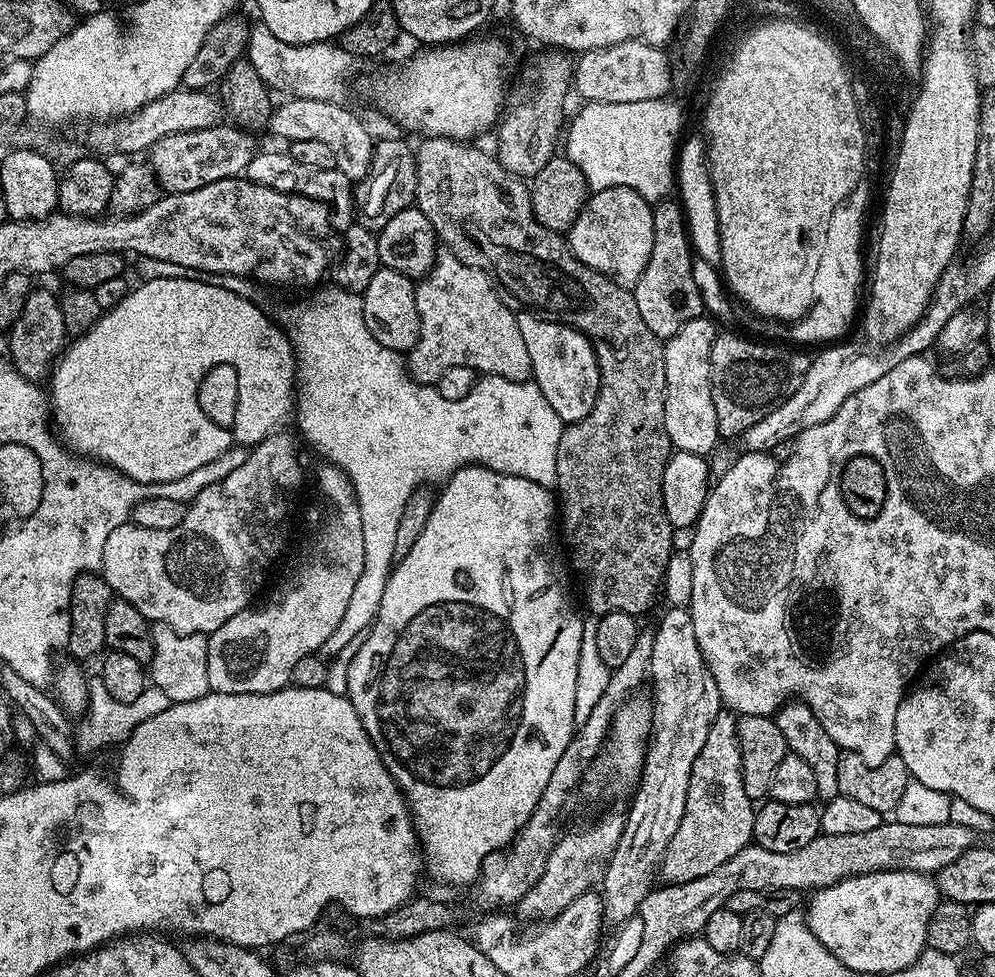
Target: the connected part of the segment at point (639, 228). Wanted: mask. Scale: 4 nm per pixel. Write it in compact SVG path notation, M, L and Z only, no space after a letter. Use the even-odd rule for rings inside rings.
M610 186L609 189L598 189L589 195L584 209L578 214L572 228L566 232L568 249L586 266L598 270L606 278L610 278L618 286L635 289L638 278L642 278L642 270L646 270L646 262L650 262L650 250L654 250L654 214L653 205L640 193L626 186Z

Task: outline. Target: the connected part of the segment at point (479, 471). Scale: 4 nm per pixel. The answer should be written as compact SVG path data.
M481 464L464 465L439 489L434 510L430 510L430 518L426 518L426 530L422 530L412 549L399 557L388 575L376 619L364 636L358 654L354 654L354 662L350 662L348 701L354 710L358 710L366 734L370 734L386 770L390 770L396 785L404 793L422 845L427 875L429 872L444 884L475 885L485 858L504 851L511 844L522 826L526 826L530 814L534 814L534 806L538 806L538 798L542 798L542 790L546 790L546 782L550 782L550 774L554 774L562 750L566 750L578 727L574 718L575 687L585 617L579 616L572 605L572 592L568 589L570 568L560 548L558 504L549 489L538 486L538 482L495 472Z

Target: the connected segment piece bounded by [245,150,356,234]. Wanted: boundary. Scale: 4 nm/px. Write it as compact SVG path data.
M259 151L255 158L247 166L245 177L254 181L256 184L270 186L271 189L276 189L282 193L290 193L292 195L308 197L311 200L316 200L326 206L330 207L330 224L337 233L342 234L350 227L356 220L356 198L352 188L354 188L353 181L347 178L346 174L342 173L339 167L327 168L326 170L318 170L316 166L303 165L290 152L264 152Z

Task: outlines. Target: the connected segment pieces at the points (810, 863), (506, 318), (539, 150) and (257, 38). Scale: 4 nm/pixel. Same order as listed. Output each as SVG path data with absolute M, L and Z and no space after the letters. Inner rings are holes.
M881 822L866 834L818 835L800 850L779 853L763 849L755 842L748 844L730 862L722 862L718 870L711 870L700 878L685 884L667 884L668 892L676 892L676 908L664 908L662 898L656 894L638 909L638 932L644 935L644 944L652 940L652 952L648 956L665 955L669 946L685 938L703 933L706 918L714 910L725 907L730 894L738 890L794 890L803 893L804 888L819 890L845 880L848 876L861 876L866 872L878 872L894 868L903 872L935 874L950 862L962 858L966 849L977 843L978 836L967 826L946 823L938 826L908 826L897 822Z
M437 251L436 263L427 276L416 284L420 337L406 356L408 372L412 379L419 384L434 386L438 378L442 378L442 374L450 370L450 366L470 366L477 374L528 380L532 375L530 353L526 351L526 341L522 339L522 333L518 330L516 312L508 309L503 299L505 300L505 297L498 291L497 285L488 273L474 266L466 266L466 262L459 260L453 252Z
M550 47L536 51L540 52L534 53L529 58L528 64L521 66L520 77L517 78L516 85L513 88L511 85L510 91L506 96L506 107L503 109L502 119L495 129L495 132L497 132L494 155L499 160L500 165L511 176L517 178L533 178L557 155L556 143L558 145L561 143L562 129L566 124L566 116L564 118L564 95L570 92L570 81L574 76L574 60L569 53Z
M259 22L251 25L246 59L254 66L254 70L258 70L262 82L277 93L279 93L278 91L288 92L284 94L292 98L301 96L302 98L318 98L319 100L335 100L337 102L347 101L348 79L355 74L356 64L358 64L357 57L350 55L346 50L342 50L339 43L323 40L317 44L287 44L278 38L274 38L274 34L270 34L266 25Z

